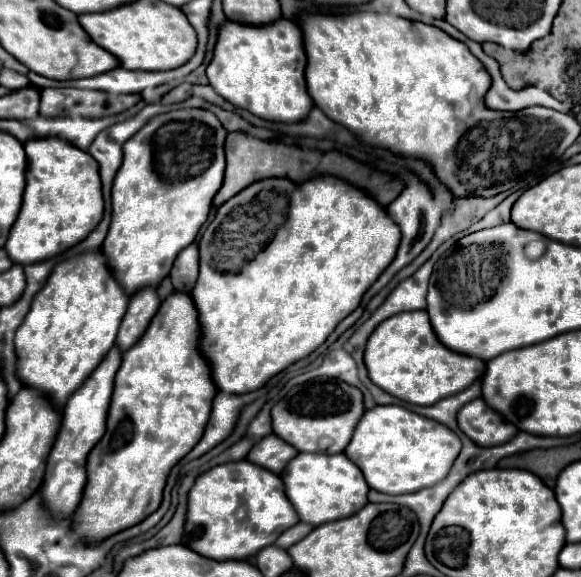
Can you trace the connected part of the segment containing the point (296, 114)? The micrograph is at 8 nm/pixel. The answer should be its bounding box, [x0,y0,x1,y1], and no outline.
[206,17,314,123]

